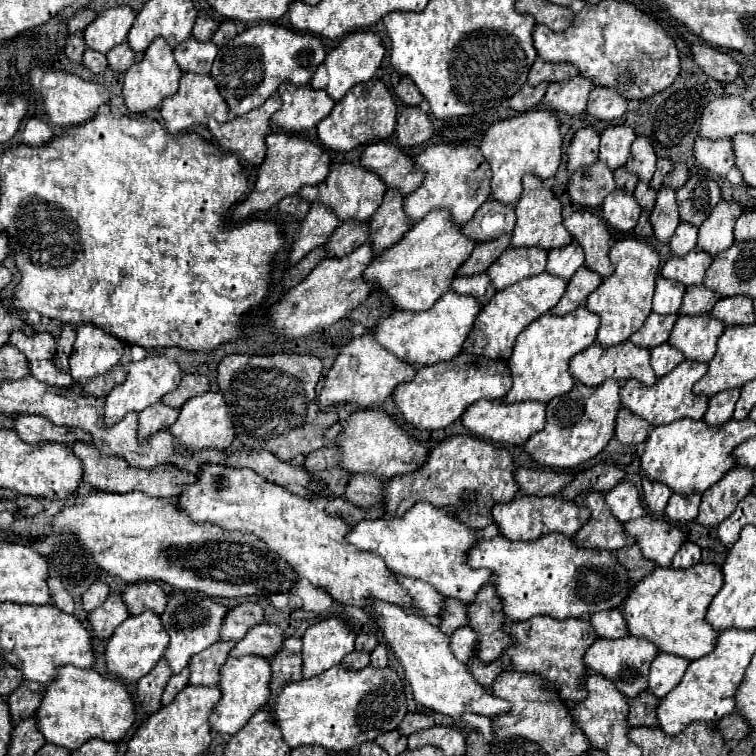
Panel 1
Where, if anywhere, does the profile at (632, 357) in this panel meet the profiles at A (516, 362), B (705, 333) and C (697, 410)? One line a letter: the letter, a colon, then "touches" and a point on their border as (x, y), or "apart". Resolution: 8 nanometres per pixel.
A: touches (572, 356)
B: apart
C: touches (640, 382)

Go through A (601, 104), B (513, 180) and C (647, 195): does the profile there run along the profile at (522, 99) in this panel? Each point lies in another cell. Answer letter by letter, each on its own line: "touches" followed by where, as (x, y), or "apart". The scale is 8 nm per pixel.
A: apart
B: touches (529, 110)
C: apart

